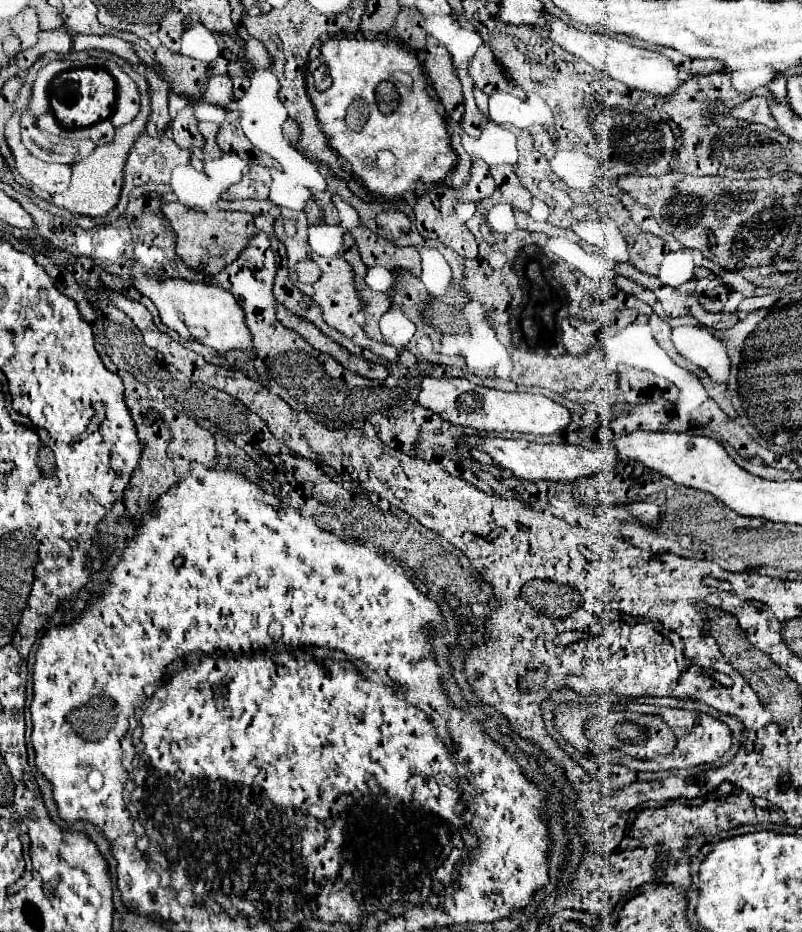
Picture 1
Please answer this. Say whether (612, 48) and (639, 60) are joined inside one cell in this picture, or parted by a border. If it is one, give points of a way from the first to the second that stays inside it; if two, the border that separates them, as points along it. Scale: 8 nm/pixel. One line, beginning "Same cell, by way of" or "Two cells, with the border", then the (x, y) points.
Same cell, by way of (625, 62)

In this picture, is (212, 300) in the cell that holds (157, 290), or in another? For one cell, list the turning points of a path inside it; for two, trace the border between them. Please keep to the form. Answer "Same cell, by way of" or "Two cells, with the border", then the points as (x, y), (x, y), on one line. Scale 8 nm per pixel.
Same cell, by way of (182, 295)

